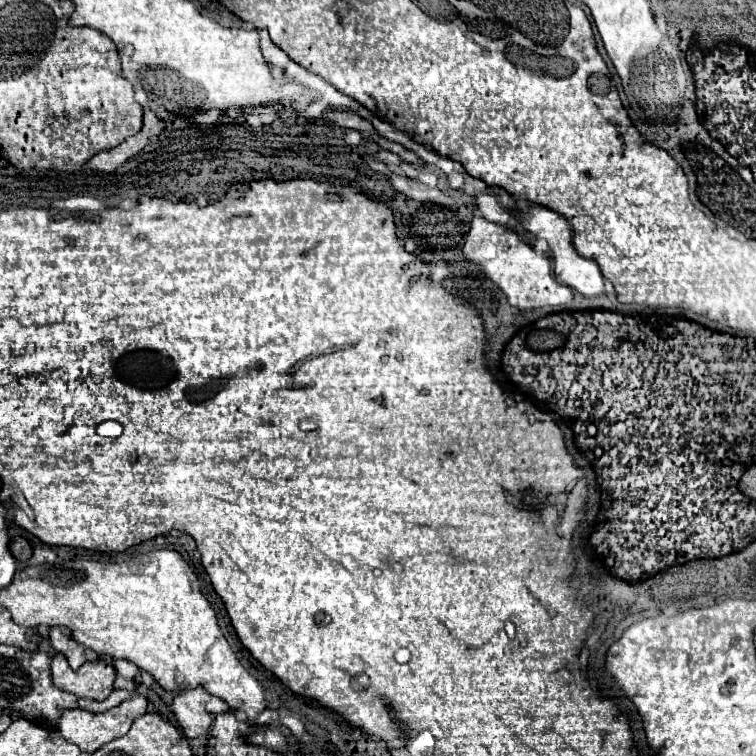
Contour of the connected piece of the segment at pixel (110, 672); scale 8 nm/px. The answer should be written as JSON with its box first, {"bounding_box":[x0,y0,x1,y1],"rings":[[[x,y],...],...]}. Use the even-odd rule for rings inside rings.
{"bounding_box":[51,654,115,700],"rings":[[[55,654],[51,662],[51,674],[57,688],[79,698],[105,700],[113,692],[115,668],[103,658],[97,658],[97,662],[85,662],[79,670],[71,670],[65,656]]]}

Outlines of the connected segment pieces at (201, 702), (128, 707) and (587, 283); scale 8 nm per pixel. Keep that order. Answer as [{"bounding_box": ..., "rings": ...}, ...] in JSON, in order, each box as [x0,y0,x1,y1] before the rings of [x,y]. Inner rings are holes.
[{"bounding_box":[171,686,213,738],"rings":[[[201,686],[183,690],[179,696],[175,696],[171,708],[187,738],[197,738],[211,728],[213,718],[205,708],[209,698],[211,696],[205,690],[201,690]]]},{"bounding_box":[57,692,147,752],"rings":[[[131,692],[131,696],[125,702],[121,702],[121,706],[107,710],[107,712],[101,712],[101,714],[93,714],[93,712],[85,712],[85,710],[65,710],[65,712],[61,712],[57,730],[63,734],[63,738],[67,742],[79,746],[85,752],[95,752],[103,744],[125,736],[129,732],[131,724],[135,722],[135,718],[143,716],[145,712],[147,712],[147,698],[137,694],[137,692]]]},{"bounding_box":[511,202,603,298],"rings":[[[527,202],[527,210],[519,210],[517,214],[511,212],[513,218],[517,218],[525,230],[529,230],[531,234],[535,234],[537,238],[545,238],[549,242],[549,250],[553,252],[553,262],[555,262],[555,276],[559,282],[563,282],[565,286],[575,288],[579,294],[593,298],[593,296],[601,296],[603,294],[603,276],[599,272],[599,266],[593,260],[587,260],[583,256],[577,254],[575,246],[573,246],[573,232],[571,232],[571,224],[559,216],[559,212],[549,210],[545,206]]]}]

